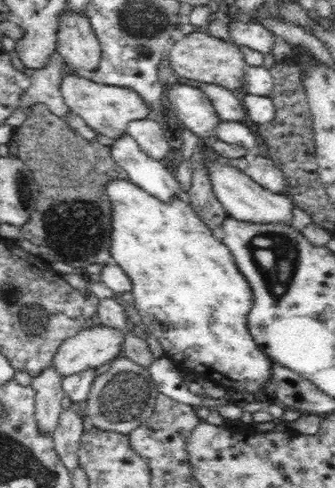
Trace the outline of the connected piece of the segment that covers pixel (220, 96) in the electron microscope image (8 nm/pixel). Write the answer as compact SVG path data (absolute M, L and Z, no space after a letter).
M199 81L189 82L189 84L195 85L211 100L211 104L221 120L242 123L248 119L243 104L235 98L230 89L221 85L203 84Z

